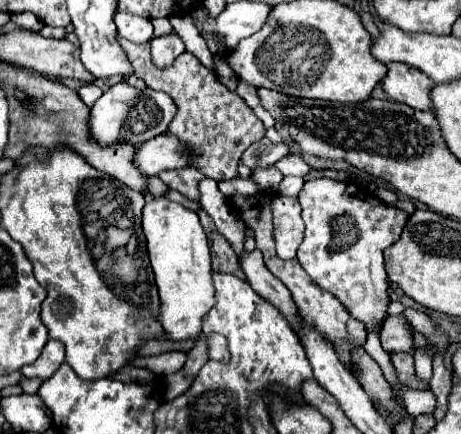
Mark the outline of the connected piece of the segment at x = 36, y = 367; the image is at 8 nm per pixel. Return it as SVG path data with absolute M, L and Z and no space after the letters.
M49 340L41 352L41 356L29 364L29 366L23 366L21 372L25 378L49 378L53 376L53 372L63 364L65 360L65 346L63 342L59 340Z

